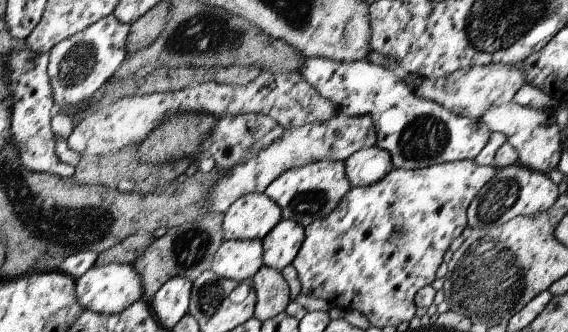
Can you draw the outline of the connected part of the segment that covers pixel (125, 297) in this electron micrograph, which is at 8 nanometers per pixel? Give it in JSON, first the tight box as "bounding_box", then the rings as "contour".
{"bounding_box":[76,263,144,314],"contour":[[[111,263],[106,265],[93,265],[83,276],[76,278],[77,300],[85,309],[97,314],[119,314],[137,300],[144,299],[143,282],[132,264]]]}

